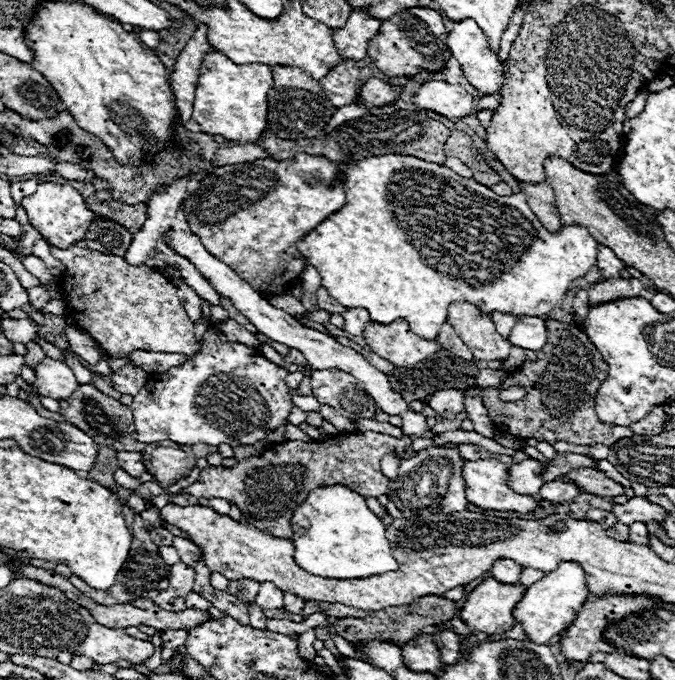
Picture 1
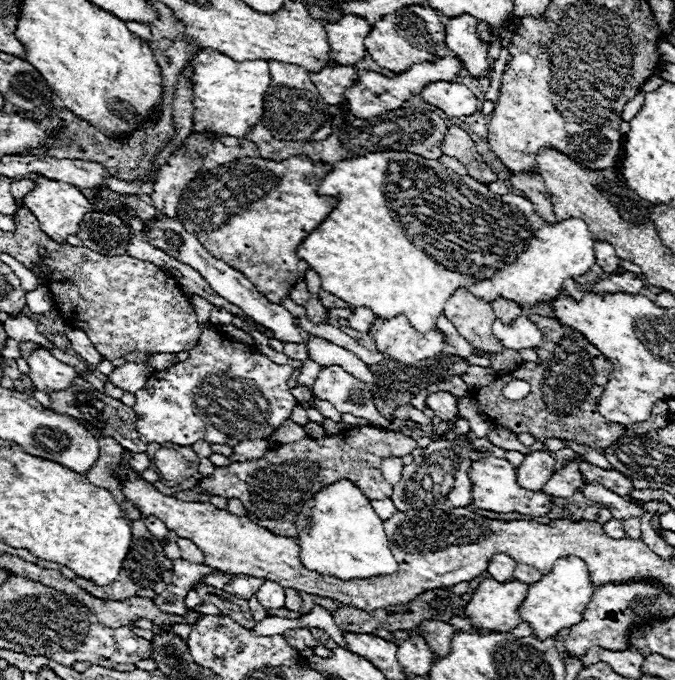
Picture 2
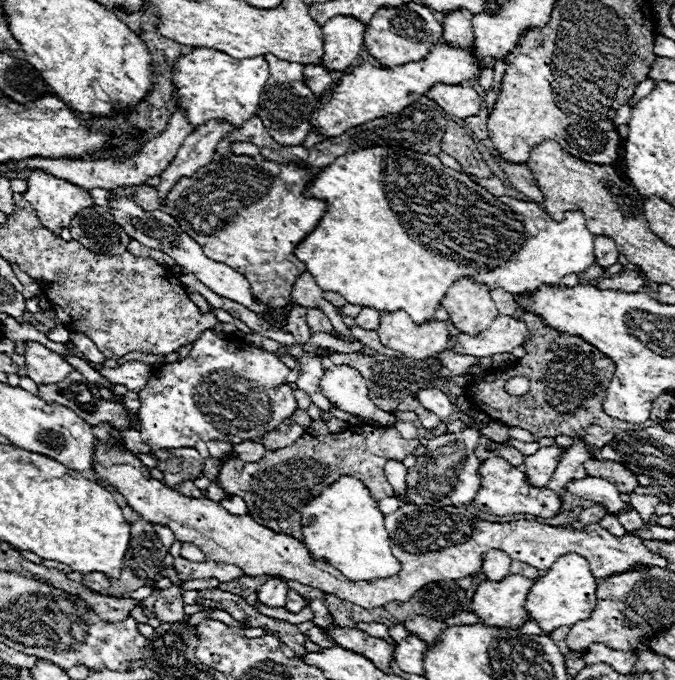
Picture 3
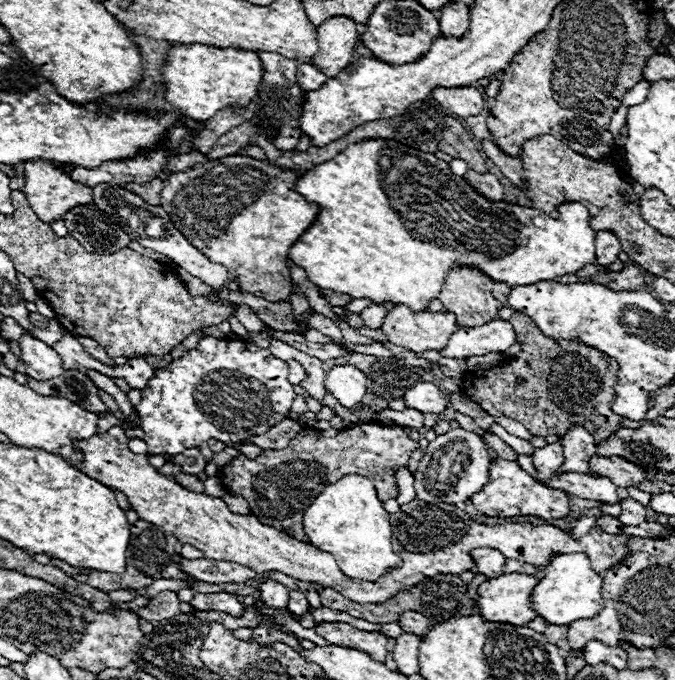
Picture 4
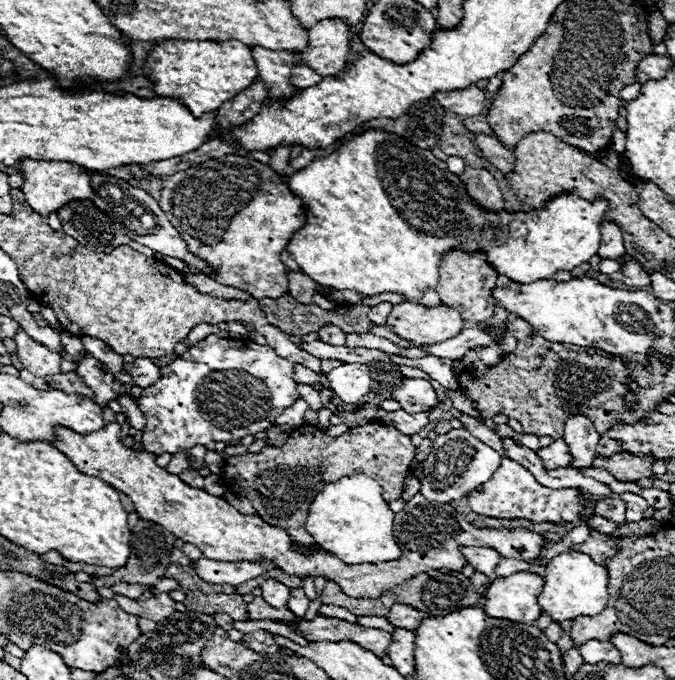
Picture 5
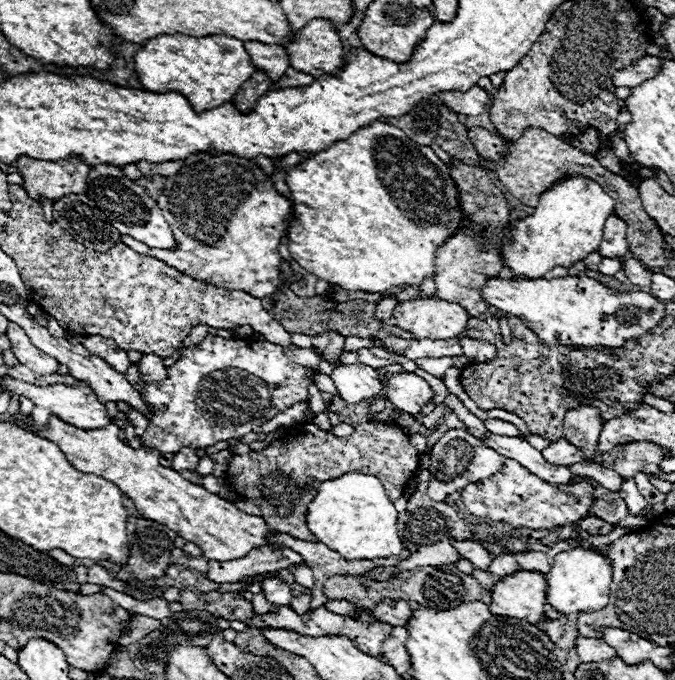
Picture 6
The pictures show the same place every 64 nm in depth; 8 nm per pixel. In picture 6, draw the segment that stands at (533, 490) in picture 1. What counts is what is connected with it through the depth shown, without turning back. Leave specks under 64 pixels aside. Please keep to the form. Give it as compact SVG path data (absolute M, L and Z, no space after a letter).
M564 438L558 442L552 442L548 448L544 448L542 456L546 458L546 462L550 462L554 466L570 466L570 464L584 460L584 454L578 448L570 446L570 442L566 442Z

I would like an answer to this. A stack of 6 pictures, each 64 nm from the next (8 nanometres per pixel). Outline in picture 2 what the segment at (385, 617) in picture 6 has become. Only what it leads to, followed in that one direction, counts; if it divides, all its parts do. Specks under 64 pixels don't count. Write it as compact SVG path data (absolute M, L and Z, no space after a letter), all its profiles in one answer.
M422 622L420 634L426 638L428 646L434 650L436 656L448 656L450 654L450 642L454 628L446 622Z

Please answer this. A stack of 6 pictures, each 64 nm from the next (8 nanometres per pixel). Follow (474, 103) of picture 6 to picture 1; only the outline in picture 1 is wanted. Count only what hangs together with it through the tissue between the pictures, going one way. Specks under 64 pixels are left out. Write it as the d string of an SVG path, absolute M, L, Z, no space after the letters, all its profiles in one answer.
M442 80L424 82L412 96L412 102L418 110L428 110L448 120L464 118L474 108L474 98L460 84L448 84Z

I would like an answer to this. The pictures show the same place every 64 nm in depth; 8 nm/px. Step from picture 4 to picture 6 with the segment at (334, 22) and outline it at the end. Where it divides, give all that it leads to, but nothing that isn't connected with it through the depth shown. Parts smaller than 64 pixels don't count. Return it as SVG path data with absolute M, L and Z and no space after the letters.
M312 20L294 42L286 44L290 66L312 76L336 72L342 66L344 48L338 30L328 20Z

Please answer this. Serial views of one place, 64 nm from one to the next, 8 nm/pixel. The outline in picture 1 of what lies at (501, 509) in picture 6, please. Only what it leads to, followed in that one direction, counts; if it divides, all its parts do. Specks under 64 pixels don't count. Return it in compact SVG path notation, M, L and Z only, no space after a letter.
M496 458L466 460L462 476L466 482L466 498L478 508L514 512L532 512L536 508L536 498L516 494L508 488L508 468Z

